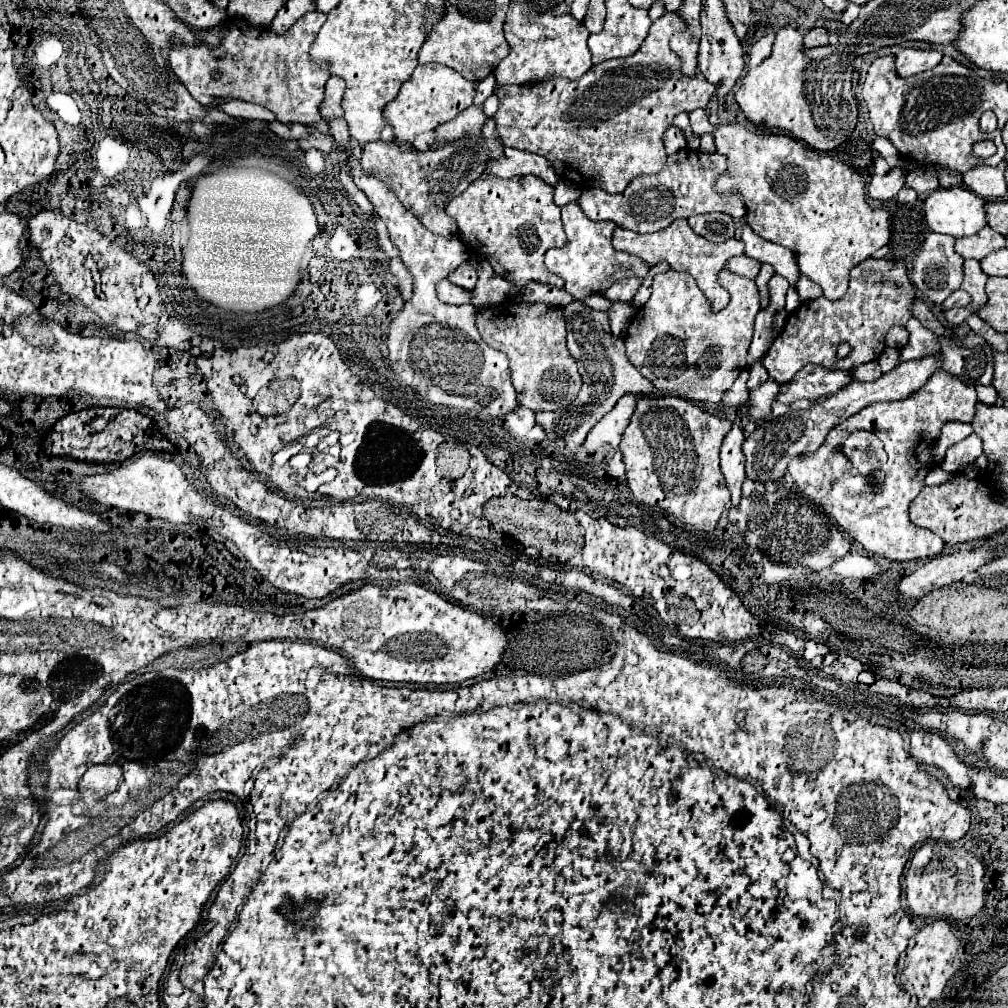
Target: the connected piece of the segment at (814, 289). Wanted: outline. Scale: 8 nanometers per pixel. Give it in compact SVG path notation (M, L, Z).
M803 274L799 277L796 290L802 302L813 300L823 294L821 287Z

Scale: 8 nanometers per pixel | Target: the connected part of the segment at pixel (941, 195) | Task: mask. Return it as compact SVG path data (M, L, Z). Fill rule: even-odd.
M939 188L925 200L925 220L933 232L971 236L987 226L985 200L969 188Z

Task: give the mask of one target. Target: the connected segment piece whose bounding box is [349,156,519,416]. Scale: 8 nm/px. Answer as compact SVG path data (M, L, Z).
M355 156L349 164L353 168L357 188L369 198L373 210L385 222L391 242L397 246L403 264L413 276L411 300L403 304L401 312L397 312L387 330L391 370L399 372L399 380L403 380L409 390L421 390L419 396L423 396L423 400L431 400L431 404L487 412L491 416L515 412L519 402L511 381L509 359L503 352L487 346L479 336L475 326L475 316L479 310L471 304L443 304L435 292L437 282L467 260L465 244L461 240L447 240L429 232L411 212L403 210L403 204L381 180L361 172Z

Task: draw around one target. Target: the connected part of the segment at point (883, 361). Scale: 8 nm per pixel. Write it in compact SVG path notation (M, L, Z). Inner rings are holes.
M885 348L883 356L879 356L881 372L891 372L899 366L899 348Z

